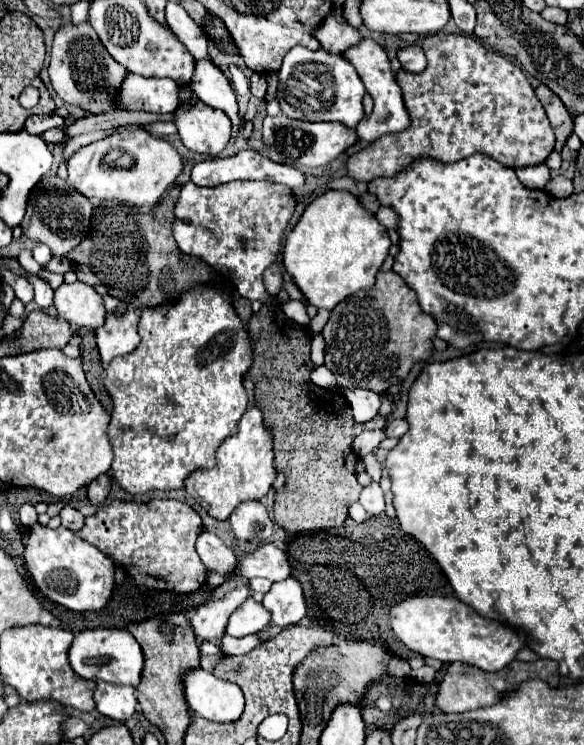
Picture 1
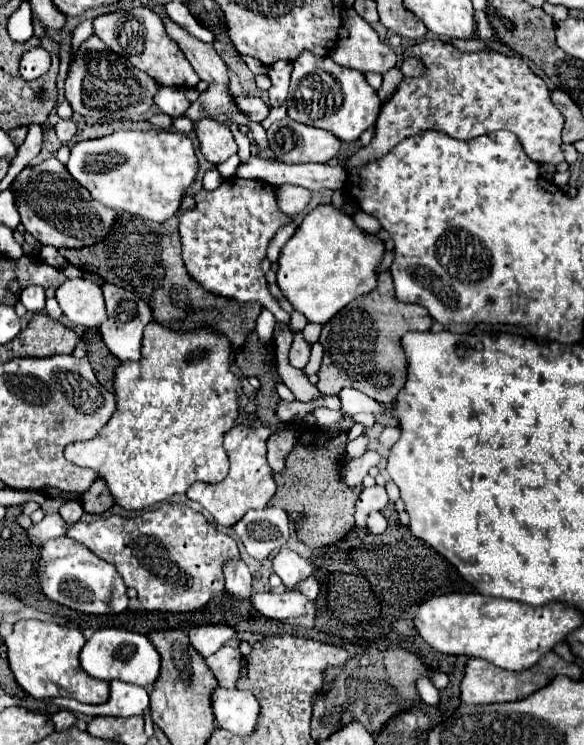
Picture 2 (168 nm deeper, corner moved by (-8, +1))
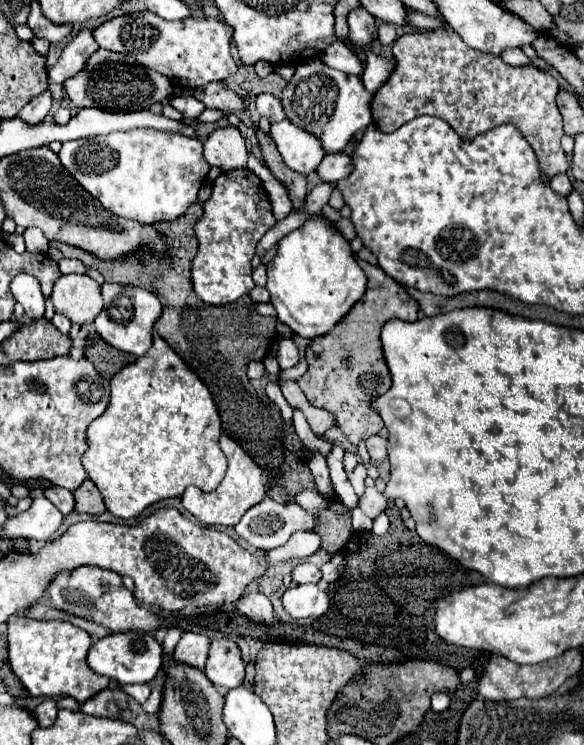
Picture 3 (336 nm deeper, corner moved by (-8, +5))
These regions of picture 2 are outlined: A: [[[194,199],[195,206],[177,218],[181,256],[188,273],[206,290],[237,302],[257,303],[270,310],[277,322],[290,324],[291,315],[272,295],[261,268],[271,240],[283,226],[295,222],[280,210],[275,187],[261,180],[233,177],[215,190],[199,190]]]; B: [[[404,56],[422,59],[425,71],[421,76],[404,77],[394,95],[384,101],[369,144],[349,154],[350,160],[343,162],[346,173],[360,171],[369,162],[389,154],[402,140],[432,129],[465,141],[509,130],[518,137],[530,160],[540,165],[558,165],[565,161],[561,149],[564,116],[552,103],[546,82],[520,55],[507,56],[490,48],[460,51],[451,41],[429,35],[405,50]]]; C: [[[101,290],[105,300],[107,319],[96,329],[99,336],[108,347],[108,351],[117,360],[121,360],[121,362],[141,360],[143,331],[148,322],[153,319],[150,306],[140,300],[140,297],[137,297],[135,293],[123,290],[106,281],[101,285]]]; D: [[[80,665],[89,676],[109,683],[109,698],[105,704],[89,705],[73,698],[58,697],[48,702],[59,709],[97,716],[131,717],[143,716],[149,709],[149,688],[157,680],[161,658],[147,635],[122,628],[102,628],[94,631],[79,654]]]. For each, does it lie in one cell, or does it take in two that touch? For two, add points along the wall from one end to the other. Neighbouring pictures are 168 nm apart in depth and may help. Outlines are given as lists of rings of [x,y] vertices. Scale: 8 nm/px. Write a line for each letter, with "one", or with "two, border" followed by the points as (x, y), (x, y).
A: one
B: one
C: one
D: two, border (108, 682), (111, 679), (121, 679), (148, 688)

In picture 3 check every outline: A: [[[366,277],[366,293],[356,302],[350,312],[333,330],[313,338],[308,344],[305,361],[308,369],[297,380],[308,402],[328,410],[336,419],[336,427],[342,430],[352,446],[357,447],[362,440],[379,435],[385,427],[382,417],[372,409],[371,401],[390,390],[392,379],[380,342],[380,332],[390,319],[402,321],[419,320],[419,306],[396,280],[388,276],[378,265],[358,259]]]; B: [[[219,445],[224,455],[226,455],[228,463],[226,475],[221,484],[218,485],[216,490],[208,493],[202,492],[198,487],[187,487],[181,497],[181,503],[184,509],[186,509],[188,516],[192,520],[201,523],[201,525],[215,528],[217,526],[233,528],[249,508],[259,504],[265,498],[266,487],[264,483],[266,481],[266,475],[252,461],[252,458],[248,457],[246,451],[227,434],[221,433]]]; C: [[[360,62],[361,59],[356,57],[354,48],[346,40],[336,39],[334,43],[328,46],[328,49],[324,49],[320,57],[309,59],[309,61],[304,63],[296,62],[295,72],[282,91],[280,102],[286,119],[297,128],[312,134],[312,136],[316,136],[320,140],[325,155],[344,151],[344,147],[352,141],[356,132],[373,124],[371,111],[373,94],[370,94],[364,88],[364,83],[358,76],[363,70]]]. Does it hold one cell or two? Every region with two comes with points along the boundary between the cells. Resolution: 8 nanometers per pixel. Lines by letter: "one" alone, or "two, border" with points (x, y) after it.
A: one
B: one
C: two, border (318, 59), (321, 59), (331, 67), (357, 75)

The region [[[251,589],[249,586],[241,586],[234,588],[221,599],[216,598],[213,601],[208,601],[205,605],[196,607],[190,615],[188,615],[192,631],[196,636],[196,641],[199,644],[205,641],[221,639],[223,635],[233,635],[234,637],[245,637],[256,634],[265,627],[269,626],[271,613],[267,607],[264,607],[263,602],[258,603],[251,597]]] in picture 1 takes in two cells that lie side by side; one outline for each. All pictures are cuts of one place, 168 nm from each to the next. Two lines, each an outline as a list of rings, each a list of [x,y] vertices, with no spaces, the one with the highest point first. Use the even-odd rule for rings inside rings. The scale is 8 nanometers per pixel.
[[[249,586],[234,588],[221,599],[208,601],[205,605],[196,607],[188,615],[192,631],[199,644],[205,641],[221,639],[225,635],[230,614],[240,606],[247,597],[251,596]]]
[[[250,596],[230,614],[225,634],[238,638],[256,634],[269,626],[270,620],[268,608],[264,607],[263,602],[258,603]]]

